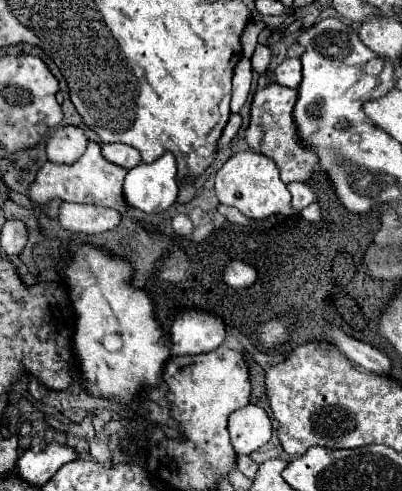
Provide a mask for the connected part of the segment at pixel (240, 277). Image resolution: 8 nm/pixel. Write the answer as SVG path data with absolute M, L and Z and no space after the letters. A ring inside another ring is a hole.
M232 260L222 269L222 279L232 289L246 289L256 283L258 271L254 265L244 261Z

